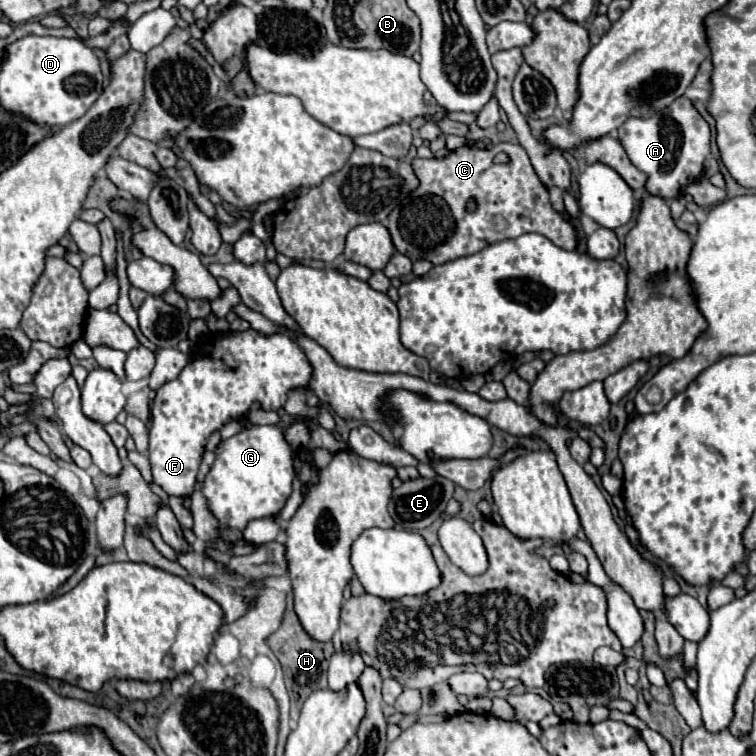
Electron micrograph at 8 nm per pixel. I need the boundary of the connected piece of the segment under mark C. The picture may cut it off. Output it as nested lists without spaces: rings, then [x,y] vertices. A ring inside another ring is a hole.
[[[497,144],[491,150],[463,146],[441,160],[415,158],[413,170],[421,186],[411,194],[411,204],[407,208],[395,208],[391,212],[387,226],[395,250],[403,252],[413,262],[429,260],[433,266],[447,264],[459,256],[481,252],[487,244],[517,238],[527,232],[539,232],[563,250],[575,250],[577,246],[575,228],[563,212],[551,206],[547,188],[543,188],[543,182],[535,176],[531,160],[519,144]],[[499,152],[507,152],[511,164],[495,164],[493,158]],[[469,200],[477,202],[477,210],[467,210]],[[493,214],[505,216],[509,224],[505,232],[495,232],[491,228]]]

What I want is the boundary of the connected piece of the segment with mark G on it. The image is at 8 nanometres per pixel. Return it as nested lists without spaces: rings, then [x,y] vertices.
[[[283,416],[279,426],[255,426],[241,430],[239,434],[223,440],[223,448],[217,446],[217,460],[203,482],[203,494],[209,502],[215,518],[229,528],[243,530],[249,520],[273,516],[283,510],[293,490],[293,460],[283,432],[293,416]]]

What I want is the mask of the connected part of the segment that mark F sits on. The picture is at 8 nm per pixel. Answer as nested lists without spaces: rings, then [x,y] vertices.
[[[253,328],[245,332],[225,332],[213,334],[191,356],[187,366],[175,380],[165,382],[153,400],[151,406],[151,428],[149,428],[149,460],[153,470],[153,480],[159,484],[167,494],[173,496],[189,496],[195,490],[197,472],[203,460],[205,444],[209,436],[221,430],[227,422],[237,418],[247,418],[251,406],[255,402],[261,404],[263,410],[279,410],[285,406],[291,390],[311,390],[309,382],[313,376],[311,362],[307,360],[305,352],[295,344],[295,340],[287,334],[273,332],[271,336],[259,336]]]

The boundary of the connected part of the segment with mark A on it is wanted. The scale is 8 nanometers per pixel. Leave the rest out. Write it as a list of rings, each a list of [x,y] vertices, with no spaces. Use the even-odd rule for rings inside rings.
[[[677,98],[669,108],[651,118],[631,118],[617,130],[629,160],[647,174],[647,188],[651,194],[675,198],[695,182],[693,172],[703,174],[703,164],[711,154],[711,128],[697,112],[689,98]]]

